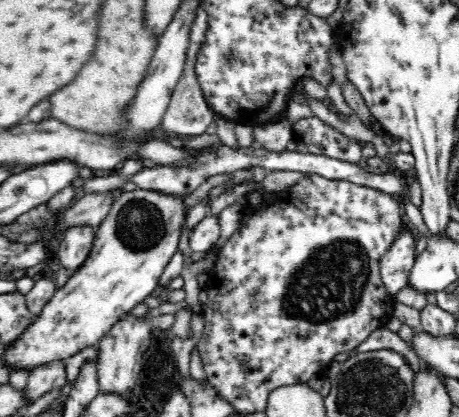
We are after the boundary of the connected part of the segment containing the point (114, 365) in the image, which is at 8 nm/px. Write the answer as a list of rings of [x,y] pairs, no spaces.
[[[174,313],[161,314],[158,317],[145,321],[143,318],[124,315],[117,320],[112,328],[97,343],[99,354],[96,359],[97,384],[99,384],[99,393],[115,394],[128,399],[132,389],[137,383],[139,371],[141,371],[141,362],[143,355],[150,345],[150,330],[162,329],[164,332],[171,329],[175,321]]]

